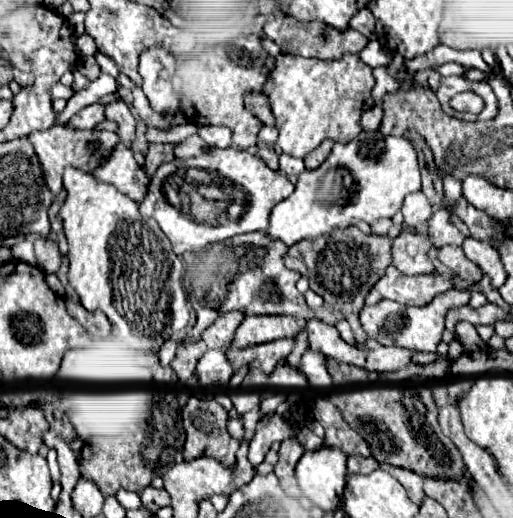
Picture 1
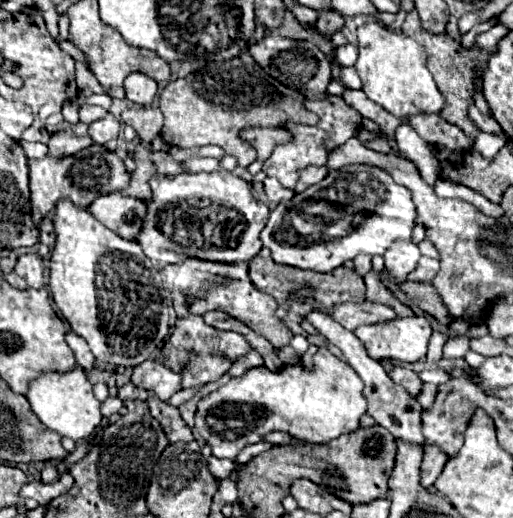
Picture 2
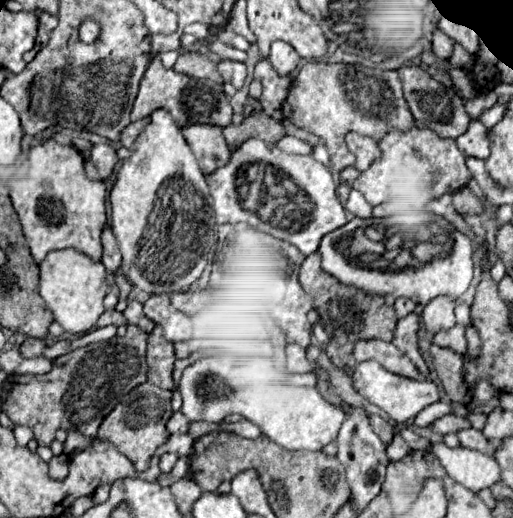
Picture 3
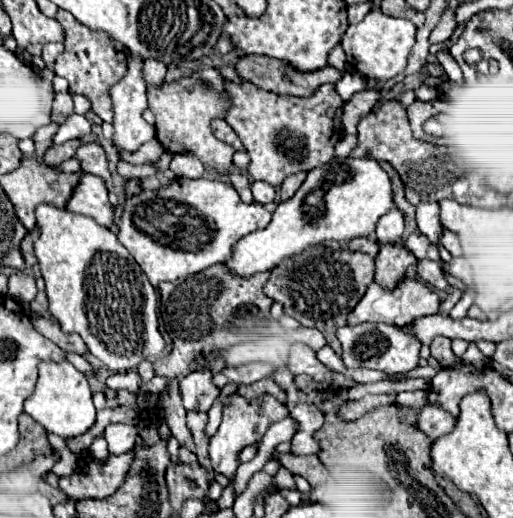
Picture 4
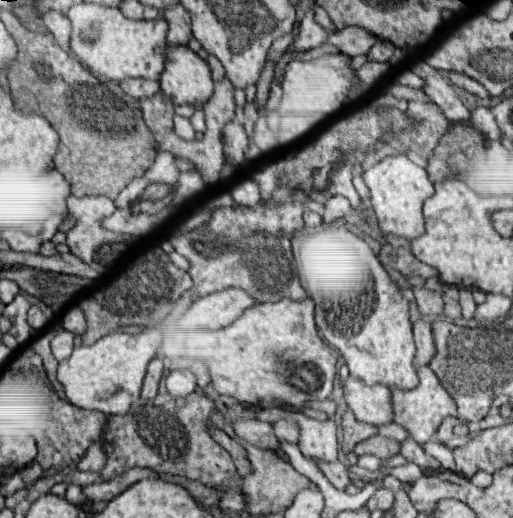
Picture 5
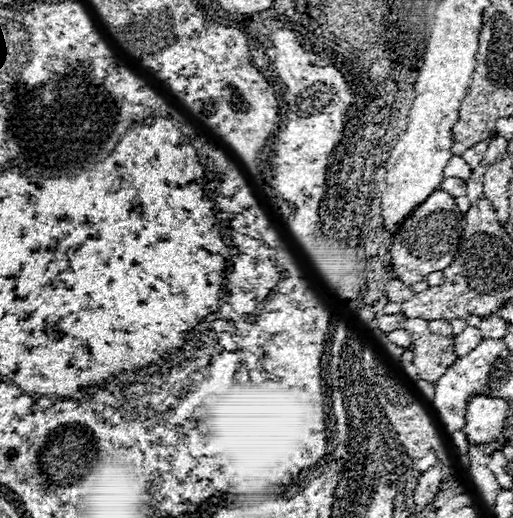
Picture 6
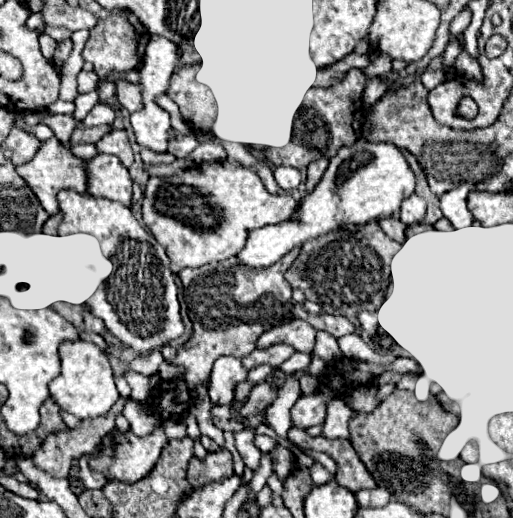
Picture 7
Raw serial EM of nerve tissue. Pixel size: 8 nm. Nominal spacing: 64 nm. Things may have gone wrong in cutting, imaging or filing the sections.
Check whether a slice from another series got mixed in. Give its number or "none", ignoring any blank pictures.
6

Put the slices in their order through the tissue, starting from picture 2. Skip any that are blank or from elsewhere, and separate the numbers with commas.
2, 3, 1, 4, 7, 5

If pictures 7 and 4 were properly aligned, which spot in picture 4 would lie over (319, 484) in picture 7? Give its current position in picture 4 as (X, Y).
(294, 498)

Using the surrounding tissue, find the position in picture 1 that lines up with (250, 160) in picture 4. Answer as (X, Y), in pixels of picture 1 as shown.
(276, 130)

